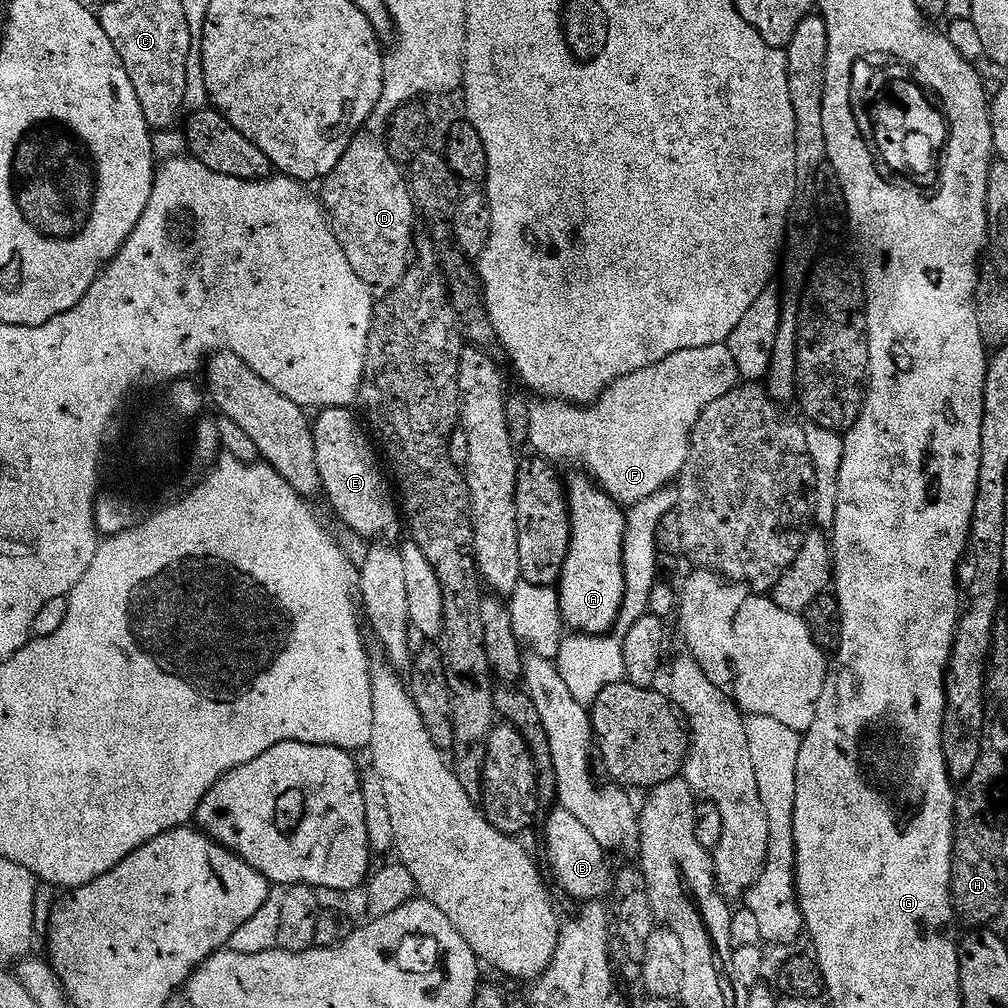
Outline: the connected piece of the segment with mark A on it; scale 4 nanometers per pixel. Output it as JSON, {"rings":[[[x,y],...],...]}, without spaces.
{"rings":[[[579,474],[570,480],[567,489],[568,512],[572,515],[572,541],[564,569],[560,575],[560,613],[564,615],[565,625],[573,633],[581,636],[602,636],[613,631],[616,620],[621,619],[620,611],[624,605],[624,591],[628,586],[624,577],[624,539],[628,517],[625,509],[603,488],[597,486],[587,475]]]}

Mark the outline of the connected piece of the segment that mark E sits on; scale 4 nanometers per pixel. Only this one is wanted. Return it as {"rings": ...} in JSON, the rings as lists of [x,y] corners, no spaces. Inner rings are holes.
{"rings":[[[326,408],[317,415],[320,416],[317,420],[315,417],[316,457],[319,462],[321,483],[341,520],[351,526],[358,535],[388,538],[384,536],[394,535],[399,530],[400,524],[402,528],[394,484],[386,471],[381,453],[379,456],[375,446],[372,445],[373,437],[365,421],[361,417],[360,421],[354,413],[352,408]]]}

